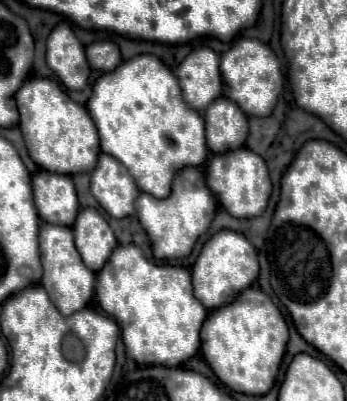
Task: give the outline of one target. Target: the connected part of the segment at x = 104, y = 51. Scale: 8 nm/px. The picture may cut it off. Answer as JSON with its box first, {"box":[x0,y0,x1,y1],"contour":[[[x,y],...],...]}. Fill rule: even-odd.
{"box":[86,42,122,72],"contour":[[[92,42],[90,46],[86,46],[86,56],[88,62],[94,70],[102,70],[102,72],[110,72],[114,70],[114,66],[118,66],[122,62],[120,58],[120,48],[114,42]]]}

